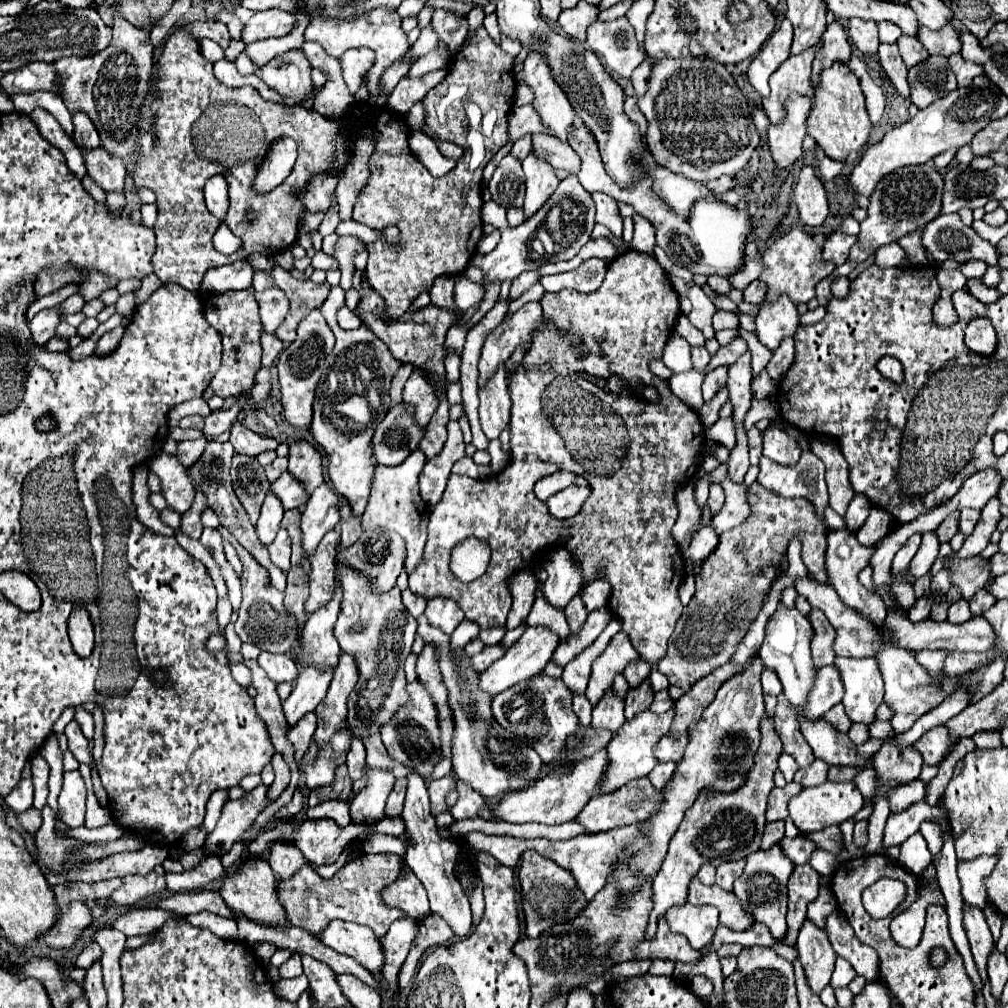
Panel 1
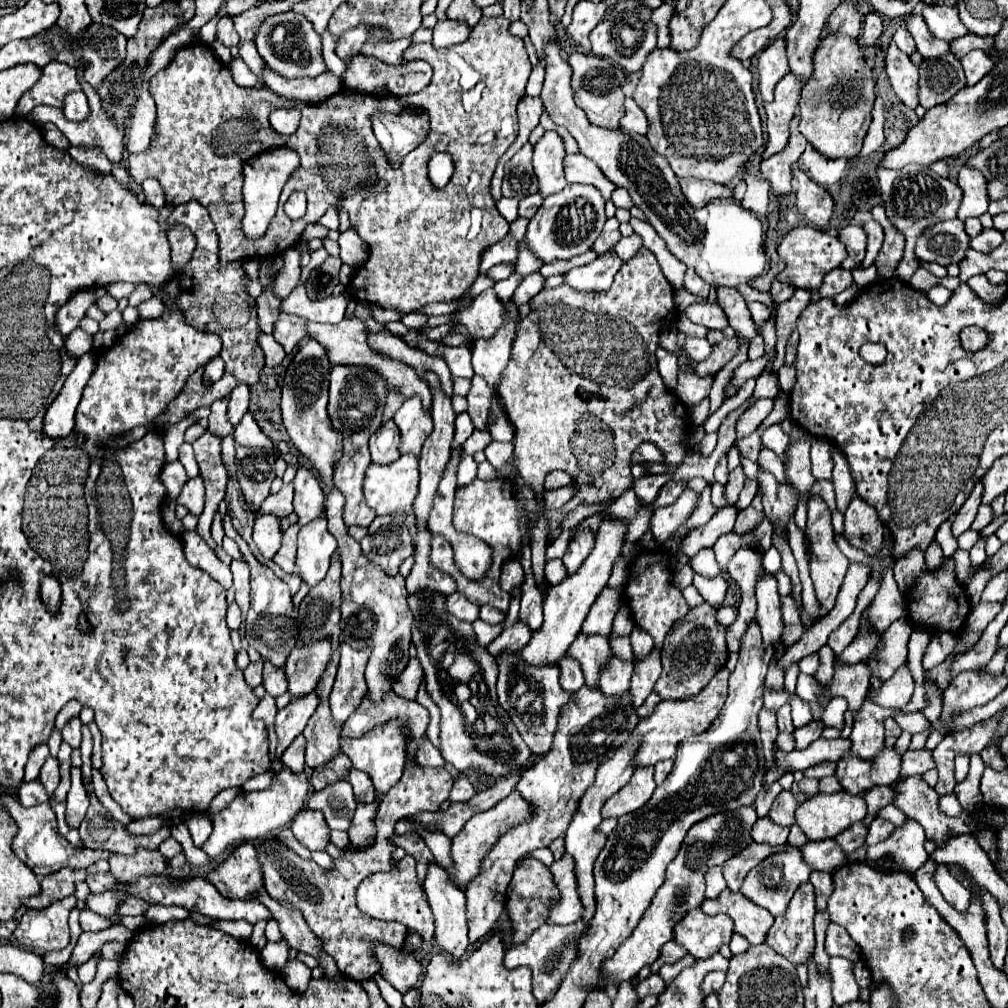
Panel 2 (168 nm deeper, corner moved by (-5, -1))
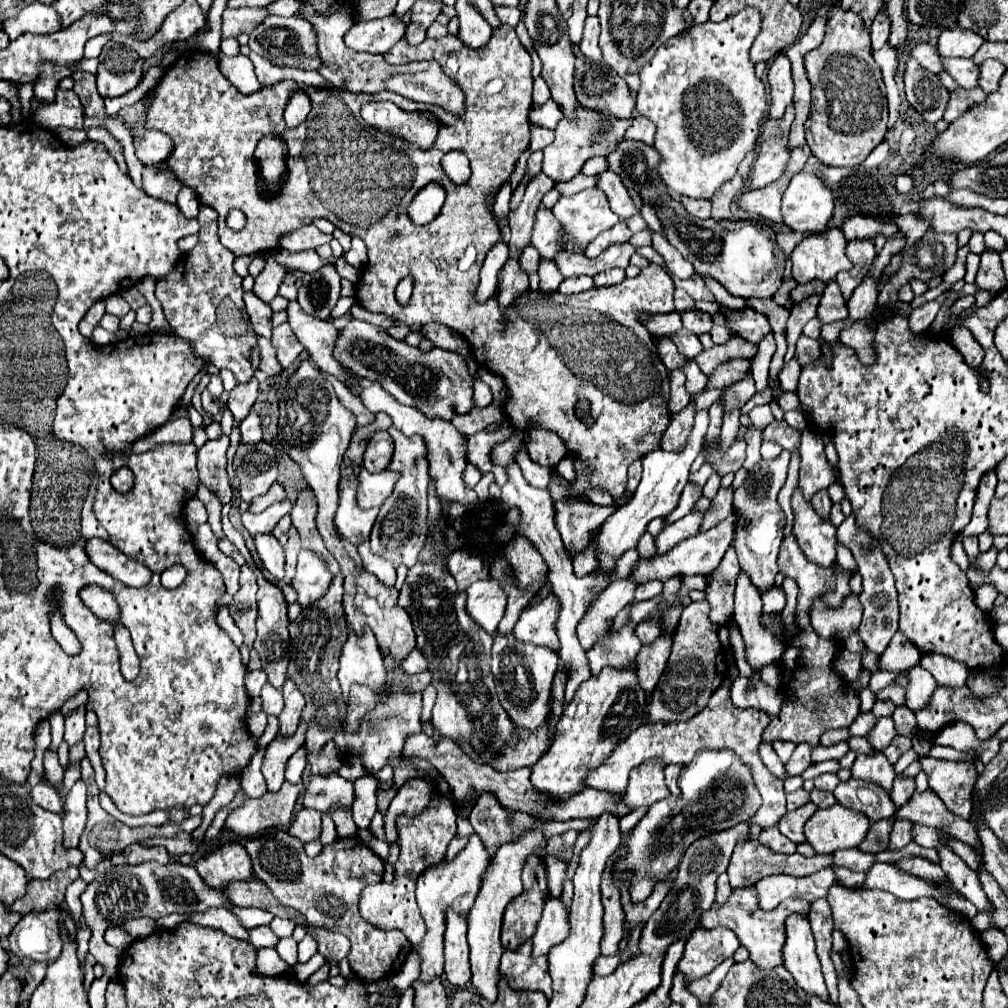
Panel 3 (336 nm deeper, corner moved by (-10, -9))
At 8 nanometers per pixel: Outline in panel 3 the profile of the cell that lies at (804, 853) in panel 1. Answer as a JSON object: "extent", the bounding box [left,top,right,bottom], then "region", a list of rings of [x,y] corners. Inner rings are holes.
{"extent":[833,848,875,872],"region":[[[849,848],[849,850],[837,850],[837,854],[833,854],[833,862],[835,866],[845,866],[853,872],[867,872],[869,866],[873,866],[875,856],[865,854],[859,848]]]}

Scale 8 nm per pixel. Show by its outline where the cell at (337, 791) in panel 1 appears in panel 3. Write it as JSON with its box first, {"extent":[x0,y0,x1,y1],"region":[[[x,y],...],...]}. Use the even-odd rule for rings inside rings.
{"extent":[307,742,341,774],"region":[[[327,742],[319,752],[307,750],[307,760],[313,774],[331,774],[337,772],[337,768],[341,766],[341,756],[335,742]]]}

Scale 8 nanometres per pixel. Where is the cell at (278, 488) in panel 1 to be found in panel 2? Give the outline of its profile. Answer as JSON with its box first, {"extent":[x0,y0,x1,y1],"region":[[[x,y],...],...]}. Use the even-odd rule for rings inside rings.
{"extent":[260,484,294,518],"region":[[[284,484],[284,486],[280,488],[280,492],[270,494],[270,496],[264,500],[260,512],[262,512],[262,514],[270,512],[270,514],[276,514],[278,518],[286,518],[286,516],[290,516],[290,514],[294,512],[292,500],[294,500],[294,488],[292,488],[292,484]]]}

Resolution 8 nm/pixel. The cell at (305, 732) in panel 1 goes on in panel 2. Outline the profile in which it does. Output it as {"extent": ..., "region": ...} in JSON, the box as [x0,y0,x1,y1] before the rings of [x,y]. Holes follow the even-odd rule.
{"extent":[282,734,304,772],"region":[[[300,734],[282,754],[284,766],[288,766],[292,772],[304,772],[304,736]]]}

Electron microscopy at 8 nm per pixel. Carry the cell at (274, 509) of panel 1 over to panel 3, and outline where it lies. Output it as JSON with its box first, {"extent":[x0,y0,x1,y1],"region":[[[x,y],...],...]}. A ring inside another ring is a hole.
{"extent":[255,534,285,580],"region":[[[257,534],[255,546],[257,546],[257,554],[259,554],[265,570],[269,570],[277,580],[283,580],[285,554],[283,554],[283,546],[277,542],[277,538],[271,534]]]}

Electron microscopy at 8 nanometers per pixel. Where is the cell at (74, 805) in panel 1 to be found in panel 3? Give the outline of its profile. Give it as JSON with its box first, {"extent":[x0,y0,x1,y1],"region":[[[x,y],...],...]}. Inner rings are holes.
{"extent":[63,780,87,848],"region":[[[79,780],[65,796],[65,816],[63,816],[63,846],[77,848],[77,842],[85,830],[87,806],[85,806],[85,782]]]}

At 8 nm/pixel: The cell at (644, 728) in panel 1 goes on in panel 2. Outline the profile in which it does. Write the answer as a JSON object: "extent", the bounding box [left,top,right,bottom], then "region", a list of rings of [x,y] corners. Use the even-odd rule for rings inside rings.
{"extent":[566,738,640,920],"region":[[[640,738],[632,740],[632,742],[626,742],[626,746],[620,746],[620,750],[616,750],[616,754],[604,762],[600,766],[600,770],[596,772],[596,780],[594,784],[584,792],[584,796],[580,798],[578,802],[578,812],[574,814],[568,830],[566,830],[566,852],[574,856],[574,862],[576,862],[576,878],[578,878],[578,892],[580,892],[580,898],[582,898],[582,904],[586,906],[584,914],[582,914],[582,920],[590,920],[592,914],[594,914],[594,876],[592,876],[592,866],[594,866],[594,860],[596,860],[596,854],[600,852],[600,848],[604,846],[606,838],[602,834],[596,832],[598,824],[602,822],[602,816],[600,816],[600,808],[602,804],[612,796],[616,794],[622,786],[628,784],[628,780],[632,778],[632,774],[636,772],[636,764],[632,764],[632,758],[636,756],[636,742],[640,742]]]}

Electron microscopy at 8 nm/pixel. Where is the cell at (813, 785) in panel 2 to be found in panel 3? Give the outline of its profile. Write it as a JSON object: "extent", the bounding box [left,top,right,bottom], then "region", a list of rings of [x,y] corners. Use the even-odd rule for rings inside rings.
{"extent":[787,788,809,810],"region":[[[803,788],[787,794],[787,810],[797,810],[799,806],[809,802],[809,792],[805,792]]]}

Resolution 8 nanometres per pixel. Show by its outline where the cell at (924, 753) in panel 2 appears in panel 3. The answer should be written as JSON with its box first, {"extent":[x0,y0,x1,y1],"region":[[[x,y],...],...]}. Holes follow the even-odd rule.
{"extent":[891,776,915,808],"region":[[[897,776],[895,784],[893,784],[893,790],[891,790],[891,800],[893,800],[893,804],[897,808],[901,808],[901,806],[905,806],[911,800],[913,792],[915,792],[915,780]]]}

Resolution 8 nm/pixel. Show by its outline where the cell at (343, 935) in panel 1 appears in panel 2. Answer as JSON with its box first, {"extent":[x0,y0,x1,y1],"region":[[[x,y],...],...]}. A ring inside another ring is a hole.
{"extent":[372,942,422,994],"region":[[[376,942],[376,946],[372,946],[372,956],[376,962],[380,962],[380,976],[388,980],[396,990],[406,994],[416,986],[418,976],[422,974],[422,966],[412,954],[404,950],[392,950],[392,946]]]}

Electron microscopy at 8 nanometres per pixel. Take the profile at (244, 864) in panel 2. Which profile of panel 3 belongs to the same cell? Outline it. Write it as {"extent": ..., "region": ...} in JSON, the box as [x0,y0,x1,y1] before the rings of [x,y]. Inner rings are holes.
{"extent":[195,842,253,888],"region":[[[227,842],[209,856],[203,856],[195,864],[203,882],[213,888],[223,888],[233,878],[249,880],[253,876],[251,858],[241,842]]]}

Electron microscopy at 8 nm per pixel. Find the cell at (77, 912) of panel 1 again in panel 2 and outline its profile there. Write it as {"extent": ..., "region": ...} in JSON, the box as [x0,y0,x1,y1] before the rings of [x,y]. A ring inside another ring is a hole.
{"extent":[14,896,76,950],"region":[[[68,896],[60,902],[50,904],[44,910],[26,910],[14,930],[16,940],[32,950],[62,950],[70,942],[68,916],[76,906],[76,896]]]}

